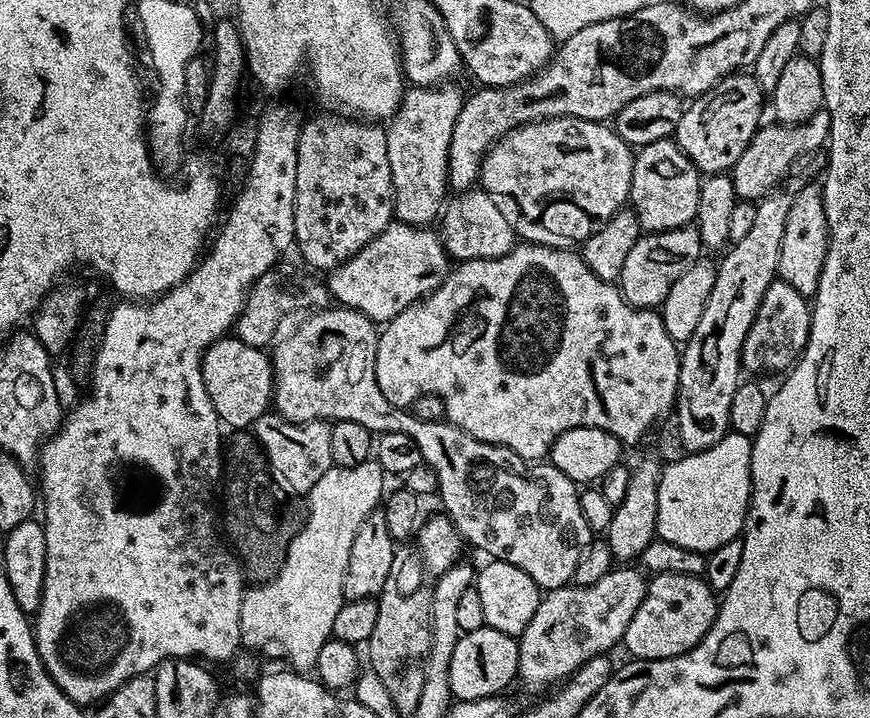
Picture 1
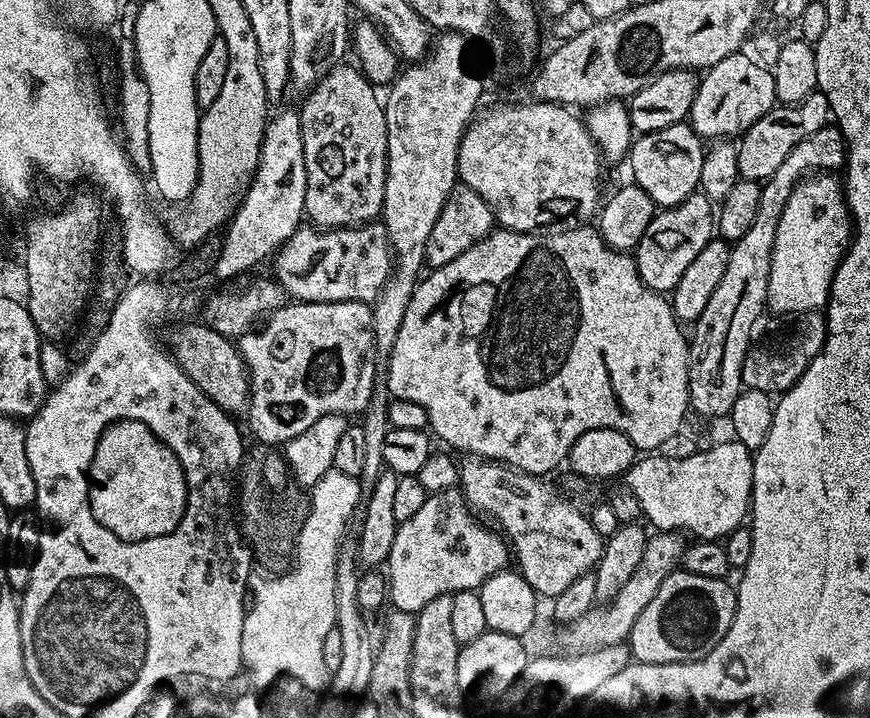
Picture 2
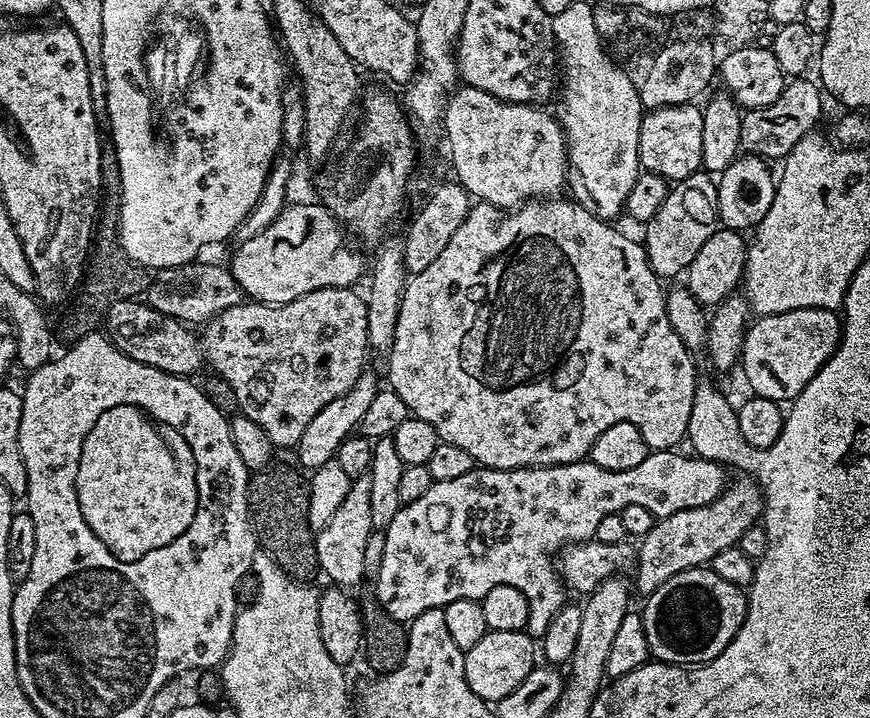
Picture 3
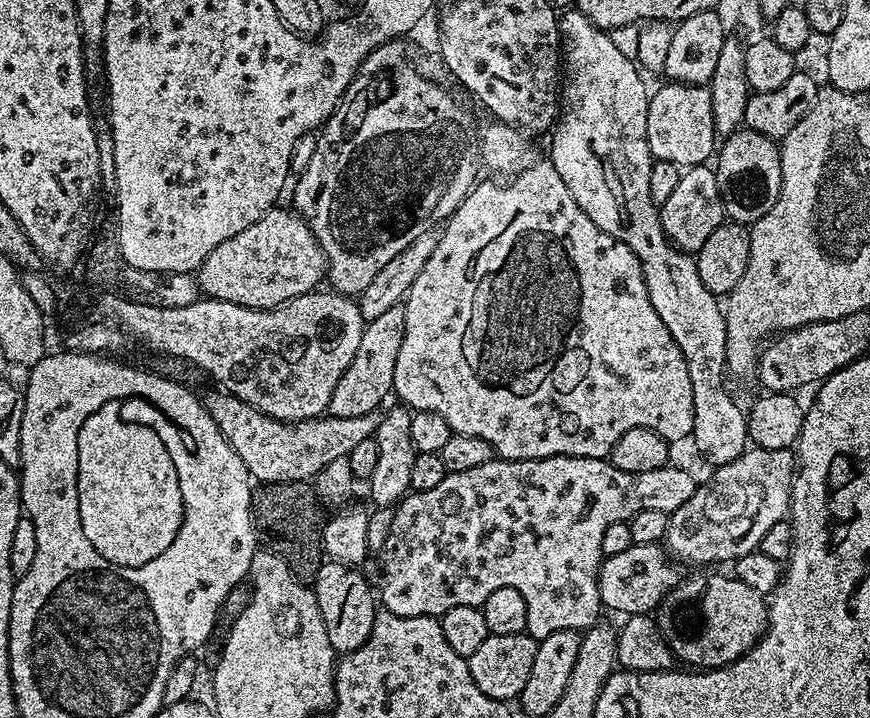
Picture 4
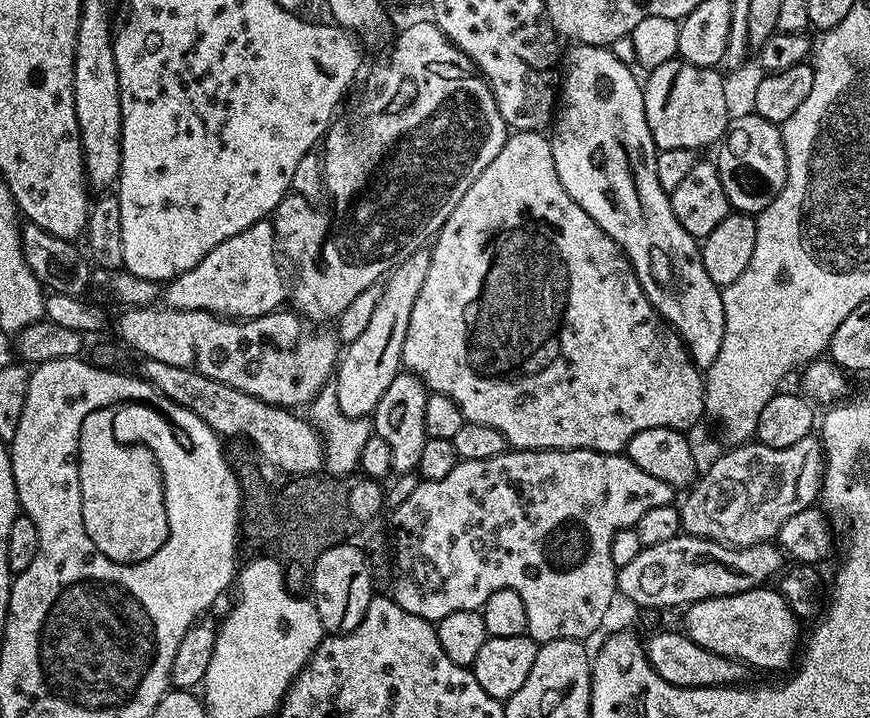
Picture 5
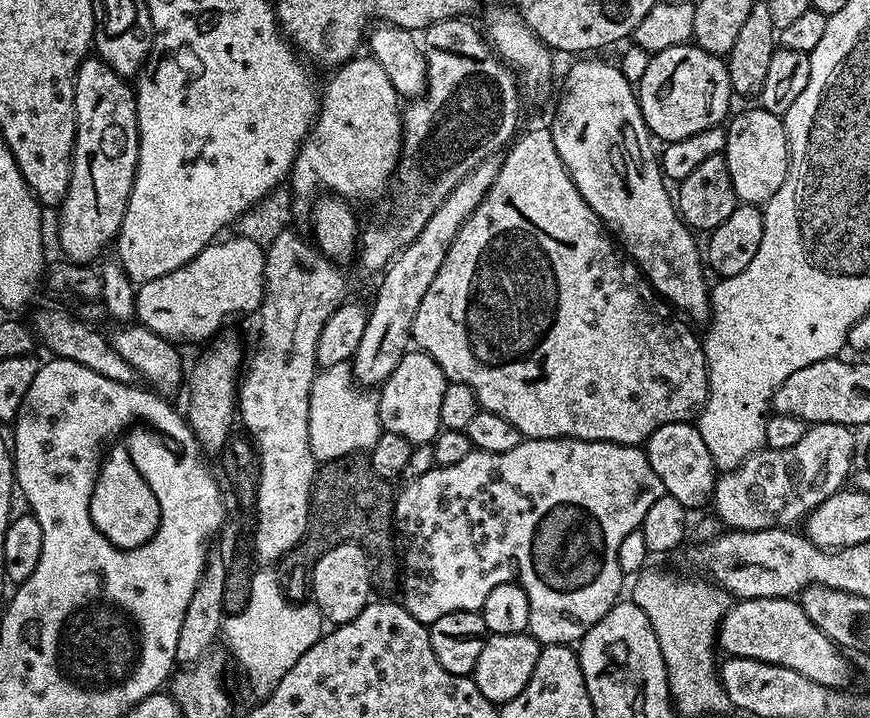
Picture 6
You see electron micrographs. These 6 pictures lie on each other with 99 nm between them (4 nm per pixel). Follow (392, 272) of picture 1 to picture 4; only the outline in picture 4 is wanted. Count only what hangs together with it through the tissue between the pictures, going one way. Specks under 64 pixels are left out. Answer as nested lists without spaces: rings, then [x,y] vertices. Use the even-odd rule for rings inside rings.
[[[277,206],[264,215],[261,220],[254,222],[254,226],[246,226],[246,230],[242,230],[242,234],[238,234],[234,238],[230,238],[226,242],[222,242],[222,246],[214,246],[214,250],[210,250],[210,254],[204,260],[204,263],[200,265],[198,269],[198,283],[200,285],[201,293],[207,299],[221,300],[222,302],[234,302],[238,306],[246,306],[247,308],[279,308],[280,305],[287,302],[287,300],[293,300],[298,298],[302,294],[319,289],[322,281],[325,279],[328,271],[328,259],[324,257],[324,251],[318,241],[316,241],[316,235],[312,233],[311,223],[307,219],[304,220],[300,216],[295,216],[292,212],[287,212],[283,206]]]

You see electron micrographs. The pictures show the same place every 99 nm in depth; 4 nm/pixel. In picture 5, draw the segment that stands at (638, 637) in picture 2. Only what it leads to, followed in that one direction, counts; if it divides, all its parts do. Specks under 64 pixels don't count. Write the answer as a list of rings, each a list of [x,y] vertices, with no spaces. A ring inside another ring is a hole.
[[[772,586],[699,600],[687,605],[682,615],[682,632],[694,643],[705,650],[713,651],[714,654],[720,654],[723,658],[739,660],[752,670],[784,668],[788,663],[789,667],[802,640],[801,621],[784,601],[784,595]]]

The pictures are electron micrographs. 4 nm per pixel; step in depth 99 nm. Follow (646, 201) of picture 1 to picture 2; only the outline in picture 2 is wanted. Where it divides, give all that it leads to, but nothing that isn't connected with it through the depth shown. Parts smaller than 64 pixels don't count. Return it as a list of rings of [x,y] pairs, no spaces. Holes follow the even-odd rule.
[[[683,122],[637,135],[626,160],[632,163],[631,179],[646,190],[657,209],[673,208],[699,189],[705,151],[701,136],[692,129],[691,123]]]

